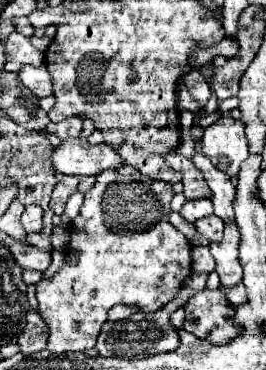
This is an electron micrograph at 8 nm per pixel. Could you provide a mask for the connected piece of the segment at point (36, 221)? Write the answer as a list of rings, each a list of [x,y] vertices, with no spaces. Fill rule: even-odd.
[[[28,205],[22,213],[22,227],[28,231],[28,233],[38,233],[42,231],[42,215],[44,211],[40,207],[34,207],[34,205]]]

